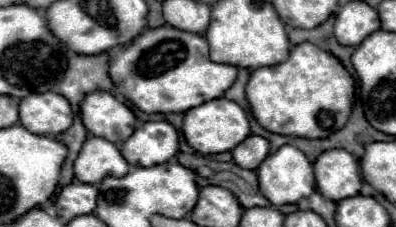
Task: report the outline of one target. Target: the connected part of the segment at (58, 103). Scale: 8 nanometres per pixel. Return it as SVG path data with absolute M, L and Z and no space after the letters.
M43 92L25 96L19 102L19 122L33 134L57 136L71 126L73 112L67 98L55 92Z

